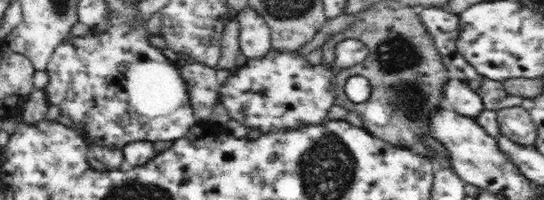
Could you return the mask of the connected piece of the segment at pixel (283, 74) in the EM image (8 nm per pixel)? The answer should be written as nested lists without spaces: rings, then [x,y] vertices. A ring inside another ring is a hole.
[[[269,50],[263,57],[247,60],[243,67],[239,67],[234,73],[227,78],[226,82],[220,87],[220,103],[225,106],[230,119],[238,121],[248,129],[259,129],[261,133],[275,133],[279,129],[293,129],[297,125],[319,125],[327,120],[327,113],[333,107],[335,101],[334,89],[331,87],[330,78],[333,77],[333,68],[325,67],[325,64],[311,65],[307,58],[299,51],[279,52]]]

